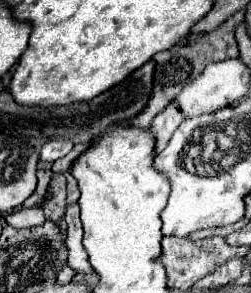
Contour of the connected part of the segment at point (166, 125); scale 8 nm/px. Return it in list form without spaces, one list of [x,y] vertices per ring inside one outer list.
[[[170,102],[152,122],[152,132],[156,138],[156,152],[162,152],[162,148],[166,148],[172,132],[178,128],[178,124],[184,120],[182,112],[178,112],[178,106],[174,102]]]

